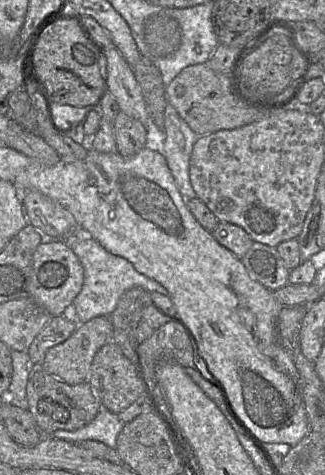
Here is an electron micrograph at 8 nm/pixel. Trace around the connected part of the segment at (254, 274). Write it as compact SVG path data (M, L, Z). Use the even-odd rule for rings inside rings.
M254 242L241 261L250 278L271 291L289 283L290 270L285 266L275 247Z

